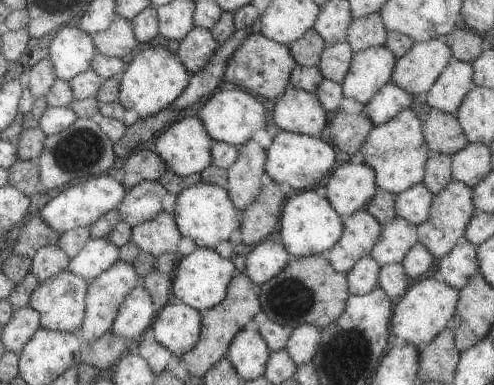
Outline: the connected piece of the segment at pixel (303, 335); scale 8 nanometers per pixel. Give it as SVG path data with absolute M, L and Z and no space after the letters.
M302 324L291 330L284 350L294 365L309 363L316 354L320 341L320 329Z

